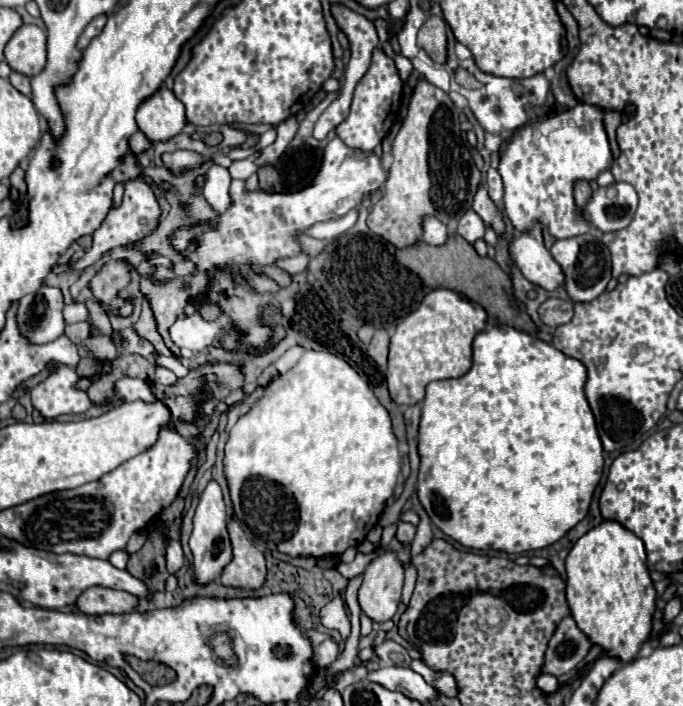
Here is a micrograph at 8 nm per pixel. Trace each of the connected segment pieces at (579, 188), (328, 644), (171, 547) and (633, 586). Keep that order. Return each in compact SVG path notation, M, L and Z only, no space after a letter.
M576 181L576 189L574 189L576 203L584 205L588 201L588 197L590 197L590 191L592 191L592 187L590 187L588 181Z
M324 639L320 645L314 645L312 663L316 663L316 669L324 669L338 657L338 653L338 643L334 639Z
M168 541L168 554L165 555L167 570L170 573L176 573L182 563L184 563L184 552L182 547L180 547L180 541Z
M602 521L598 527L584 533L566 557L566 595L570 603L572 617L576 625L588 635L594 645L600 645L608 655L620 657L622 661L632 661L640 645L648 639L652 629L652 613L656 591L646 567L644 543L618 521Z

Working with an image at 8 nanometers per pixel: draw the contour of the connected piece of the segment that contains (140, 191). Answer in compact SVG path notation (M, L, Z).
M130 179L124 183L122 203L110 207L106 219L100 225L100 243L134 243L152 233L160 215L158 201L152 189Z

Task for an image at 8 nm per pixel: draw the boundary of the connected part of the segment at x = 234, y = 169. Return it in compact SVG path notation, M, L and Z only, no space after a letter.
M254 151L249 157L239 161L233 161L232 165L228 168L230 175L233 179L248 179L251 175L255 174L258 166L255 164L255 159L259 156L258 151Z

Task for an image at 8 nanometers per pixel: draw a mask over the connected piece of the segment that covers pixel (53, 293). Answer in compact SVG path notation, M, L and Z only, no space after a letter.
M42 285L36 293L26 295L18 301L18 329L22 337L34 345L50 343L64 335L64 317L62 317L62 291Z

